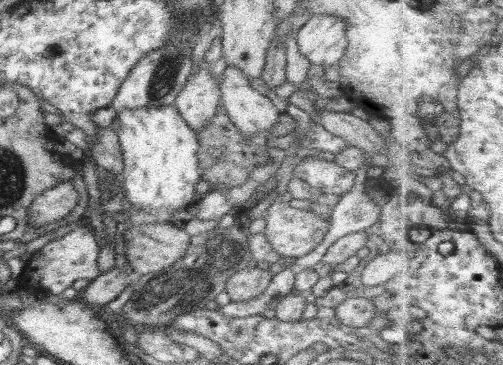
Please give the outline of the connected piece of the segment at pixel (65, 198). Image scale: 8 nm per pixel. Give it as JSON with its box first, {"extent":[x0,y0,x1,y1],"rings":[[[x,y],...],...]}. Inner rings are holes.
{"extent":[28,181,78,229],"rings":[[[72,181],[58,183],[38,194],[28,209],[28,224],[37,229],[61,222],[78,204],[78,191]]]}

